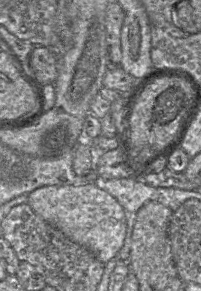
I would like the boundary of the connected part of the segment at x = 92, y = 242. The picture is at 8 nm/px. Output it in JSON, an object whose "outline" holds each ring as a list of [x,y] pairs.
{"outline":[[[95,183],[43,186],[29,193],[27,204],[44,221],[90,250],[104,264],[115,258],[124,244],[127,230],[124,209],[111,194]]]}

